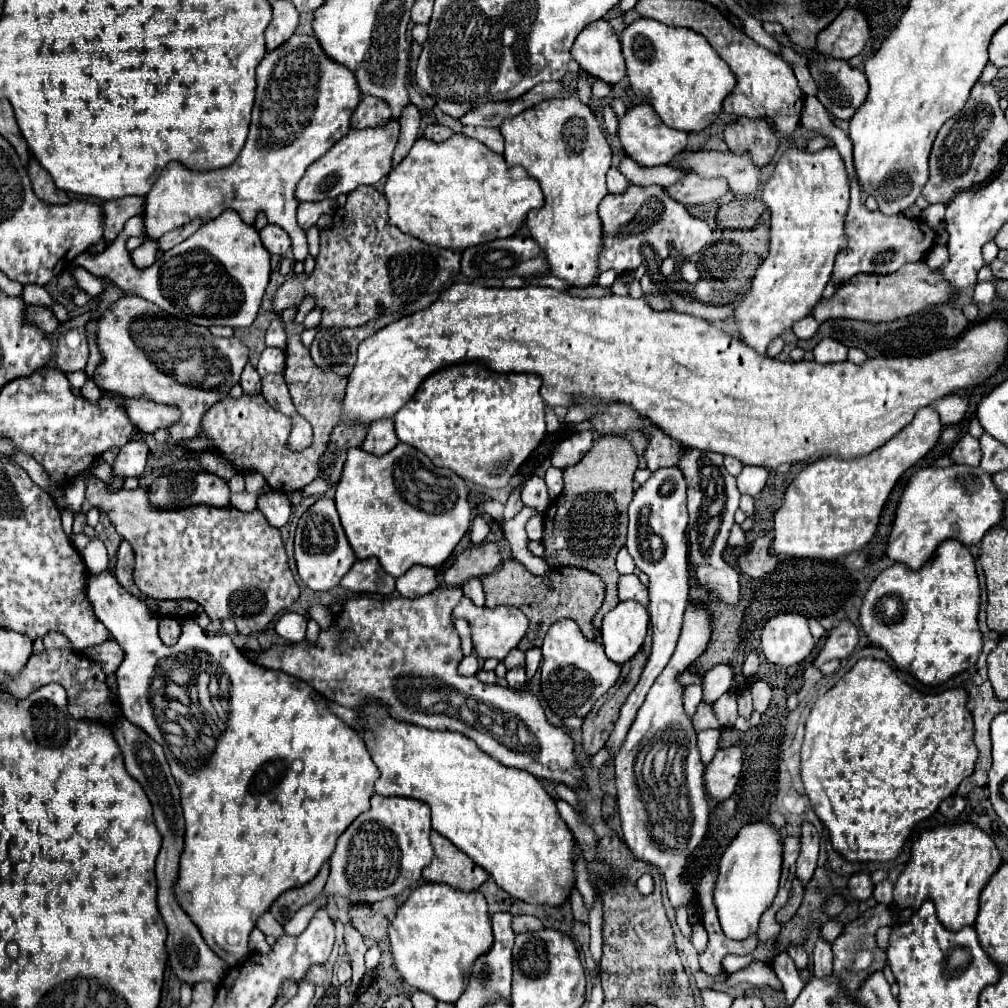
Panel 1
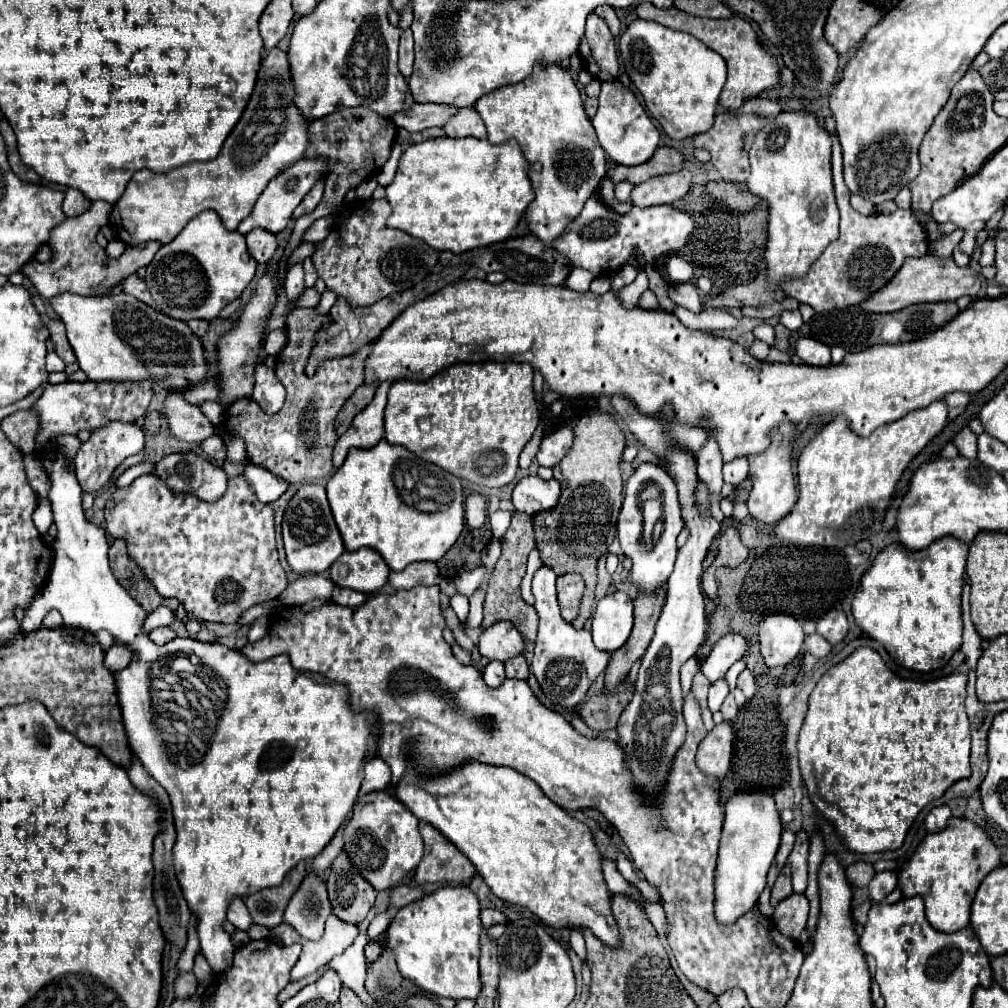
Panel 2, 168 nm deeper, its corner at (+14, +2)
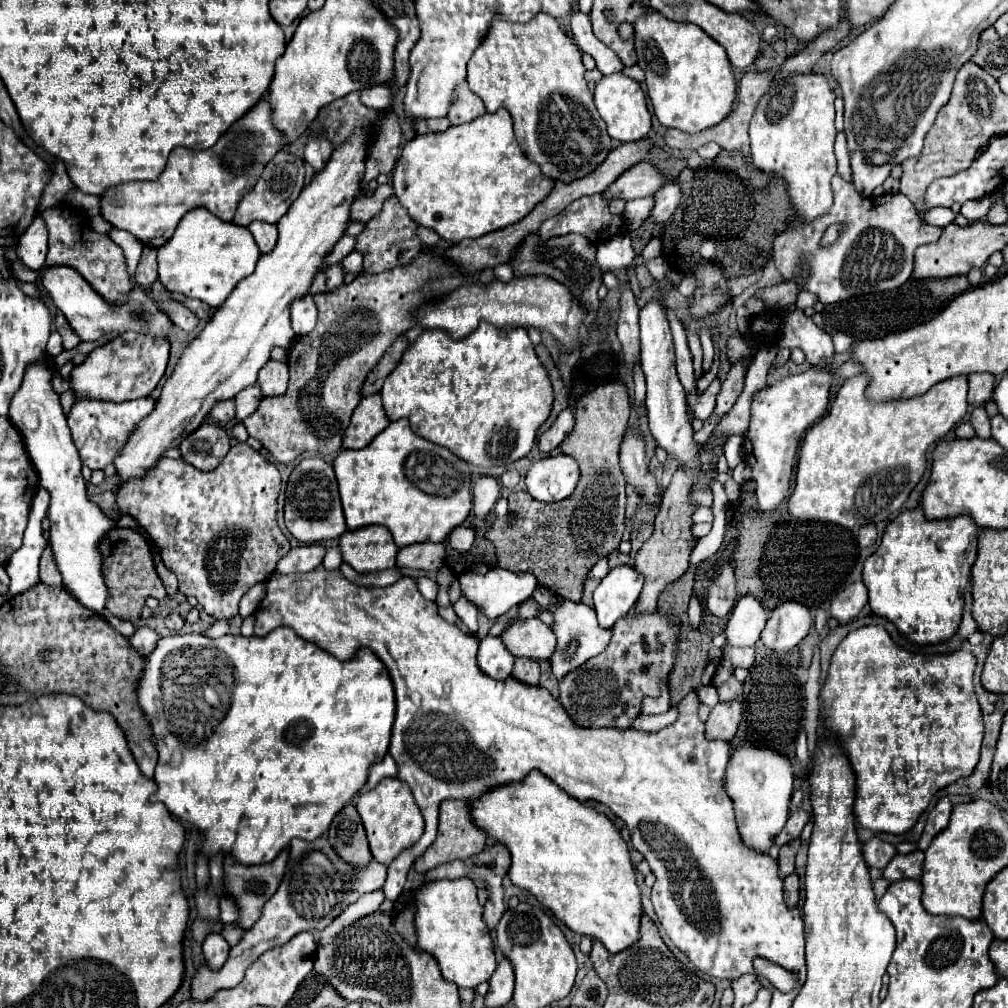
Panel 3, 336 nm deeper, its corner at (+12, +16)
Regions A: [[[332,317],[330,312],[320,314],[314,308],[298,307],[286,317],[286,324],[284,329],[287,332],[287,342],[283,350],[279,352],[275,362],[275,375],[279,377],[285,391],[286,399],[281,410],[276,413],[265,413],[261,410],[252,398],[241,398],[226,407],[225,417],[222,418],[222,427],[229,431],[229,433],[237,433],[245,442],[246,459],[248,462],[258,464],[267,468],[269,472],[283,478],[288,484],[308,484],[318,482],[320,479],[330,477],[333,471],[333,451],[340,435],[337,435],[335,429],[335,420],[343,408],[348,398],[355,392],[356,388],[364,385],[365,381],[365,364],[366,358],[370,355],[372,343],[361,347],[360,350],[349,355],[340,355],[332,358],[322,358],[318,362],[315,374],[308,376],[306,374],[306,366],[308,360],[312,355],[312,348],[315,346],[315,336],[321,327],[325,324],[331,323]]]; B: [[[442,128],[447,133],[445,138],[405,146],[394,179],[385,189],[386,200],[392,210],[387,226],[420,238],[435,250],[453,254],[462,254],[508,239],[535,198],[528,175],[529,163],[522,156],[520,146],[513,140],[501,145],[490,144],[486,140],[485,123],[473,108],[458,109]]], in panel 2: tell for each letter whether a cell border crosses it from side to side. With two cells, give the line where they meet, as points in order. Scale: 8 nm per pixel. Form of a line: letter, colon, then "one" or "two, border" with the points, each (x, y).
A: one
B: two, border (447, 137), (471, 136), (485, 140)

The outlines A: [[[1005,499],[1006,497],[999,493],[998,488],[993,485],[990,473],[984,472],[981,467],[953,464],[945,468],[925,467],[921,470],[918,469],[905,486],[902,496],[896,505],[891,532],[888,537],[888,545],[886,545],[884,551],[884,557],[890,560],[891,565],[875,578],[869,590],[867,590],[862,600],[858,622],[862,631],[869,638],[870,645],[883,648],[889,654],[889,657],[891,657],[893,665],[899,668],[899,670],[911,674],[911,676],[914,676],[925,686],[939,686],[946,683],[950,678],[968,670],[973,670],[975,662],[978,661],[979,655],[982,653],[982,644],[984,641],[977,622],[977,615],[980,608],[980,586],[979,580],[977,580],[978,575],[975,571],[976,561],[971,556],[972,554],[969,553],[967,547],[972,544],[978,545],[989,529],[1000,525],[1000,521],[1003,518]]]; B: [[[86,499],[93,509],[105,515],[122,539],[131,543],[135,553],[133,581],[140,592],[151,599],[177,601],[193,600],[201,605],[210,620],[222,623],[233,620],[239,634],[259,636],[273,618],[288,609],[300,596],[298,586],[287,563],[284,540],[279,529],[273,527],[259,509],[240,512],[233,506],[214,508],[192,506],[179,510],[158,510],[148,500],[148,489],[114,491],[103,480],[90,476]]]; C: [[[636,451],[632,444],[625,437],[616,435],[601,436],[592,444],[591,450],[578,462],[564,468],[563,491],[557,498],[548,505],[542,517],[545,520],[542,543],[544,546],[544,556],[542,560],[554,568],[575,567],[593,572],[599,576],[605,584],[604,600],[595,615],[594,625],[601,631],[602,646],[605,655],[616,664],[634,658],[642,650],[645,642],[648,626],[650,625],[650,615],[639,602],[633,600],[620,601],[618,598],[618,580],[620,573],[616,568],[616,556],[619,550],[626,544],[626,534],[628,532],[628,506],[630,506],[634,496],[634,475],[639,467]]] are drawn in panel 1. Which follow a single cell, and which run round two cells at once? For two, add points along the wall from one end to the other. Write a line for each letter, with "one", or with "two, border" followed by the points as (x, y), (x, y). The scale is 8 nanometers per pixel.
A: two, border (967, 546), (953, 538), (945, 539), (918, 569), (911, 569), (901, 563), (891, 564)
B: one
C: two, border (619, 600), (602, 618), (600, 628)

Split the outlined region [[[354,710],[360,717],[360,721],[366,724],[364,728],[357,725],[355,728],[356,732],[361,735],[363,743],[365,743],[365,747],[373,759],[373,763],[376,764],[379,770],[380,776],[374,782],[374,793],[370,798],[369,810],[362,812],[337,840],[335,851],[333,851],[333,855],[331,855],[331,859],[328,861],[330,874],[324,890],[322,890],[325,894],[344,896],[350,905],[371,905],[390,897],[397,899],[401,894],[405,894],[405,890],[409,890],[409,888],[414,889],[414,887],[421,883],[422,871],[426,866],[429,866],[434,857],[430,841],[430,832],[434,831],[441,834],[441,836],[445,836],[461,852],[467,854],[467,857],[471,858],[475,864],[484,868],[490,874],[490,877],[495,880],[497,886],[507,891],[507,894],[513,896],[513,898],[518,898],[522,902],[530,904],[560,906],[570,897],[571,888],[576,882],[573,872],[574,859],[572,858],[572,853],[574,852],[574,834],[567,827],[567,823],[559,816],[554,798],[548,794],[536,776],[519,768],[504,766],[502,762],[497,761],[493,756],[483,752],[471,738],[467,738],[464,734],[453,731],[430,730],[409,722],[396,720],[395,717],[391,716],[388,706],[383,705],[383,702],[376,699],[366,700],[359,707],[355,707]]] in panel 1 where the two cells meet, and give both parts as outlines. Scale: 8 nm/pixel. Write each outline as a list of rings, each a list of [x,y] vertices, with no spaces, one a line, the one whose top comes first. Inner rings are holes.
[[[376,699],[366,700],[364,703],[361,703],[359,707],[355,707],[354,710],[360,717],[360,721],[366,724],[364,728],[357,725],[355,728],[356,732],[361,735],[365,747],[380,773],[379,778],[374,782],[374,793],[382,796],[415,798],[415,800],[420,800],[420,802],[429,805],[432,818],[432,831],[441,834],[441,836],[445,836],[445,838],[450,840],[461,852],[467,854],[467,857],[471,858],[475,864],[484,868],[485,871],[490,874],[490,877],[495,880],[497,886],[507,891],[507,894],[513,896],[513,898],[518,898],[522,900],[522,902],[528,902],[530,904],[560,906],[570,897],[571,888],[576,882],[573,872],[574,859],[572,858],[572,853],[574,852],[574,834],[571,829],[567,827],[567,823],[559,816],[554,798],[548,794],[536,776],[519,768],[504,766],[502,762],[497,761],[493,756],[483,752],[471,738],[467,738],[464,734],[453,731],[430,730],[409,722],[396,720],[395,717],[391,716],[388,706],[383,705],[383,702],[377,701]]]
[[[373,793],[370,808],[362,812],[339,836],[328,864],[330,874],[323,892],[347,898],[350,905],[371,905],[385,898],[397,899],[421,883],[422,871],[434,857],[430,841],[429,805],[415,798]]]

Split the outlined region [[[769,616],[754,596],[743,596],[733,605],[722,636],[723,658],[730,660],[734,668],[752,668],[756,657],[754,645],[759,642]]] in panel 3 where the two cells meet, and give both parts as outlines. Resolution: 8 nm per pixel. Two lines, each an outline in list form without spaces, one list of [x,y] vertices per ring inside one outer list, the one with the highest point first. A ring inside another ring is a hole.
[[[743,596],[733,605],[722,632],[724,649],[754,646],[759,642],[770,616],[754,596]]]
[[[754,646],[733,647],[723,651],[723,658],[730,660],[736,669],[743,668],[748,671],[755,663],[755,657]]]

